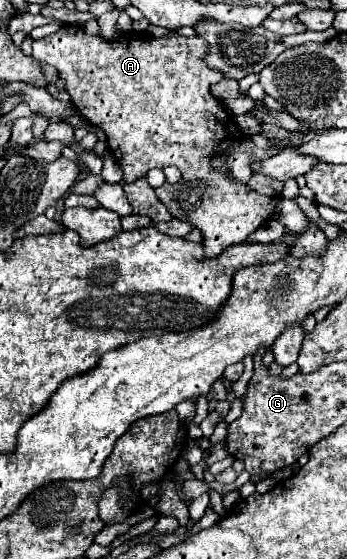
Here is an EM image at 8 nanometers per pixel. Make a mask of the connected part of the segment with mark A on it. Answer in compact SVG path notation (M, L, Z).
M63 25L57 33L35 41L31 53L31 57L41 57L39 61L57 67L59 77L65 79L65 89L71 95L79 115L107 133L107 145L123 169L123 183L137 181L155 167L163 169L167 165L175 165L181 169L181 181L173 185L163 183L159 189L155 189L155 195L175 219L181 219L203 233L205 257L217 257L227 247L245 243L255 229L273 217L275 207L271 197L251 191L247 185L229 175L223 153L227 147L237 145L237 137L211 141L211 135L219 135L221 131L221 115L227 115L221 101L211 95L211 85L225 79L225 75L209 69L203 61L205 55L207 41L197 35L181 37L177 31L171 31L163 37L127 33L115 41L105 41L101 37L87 35L77 25Z

